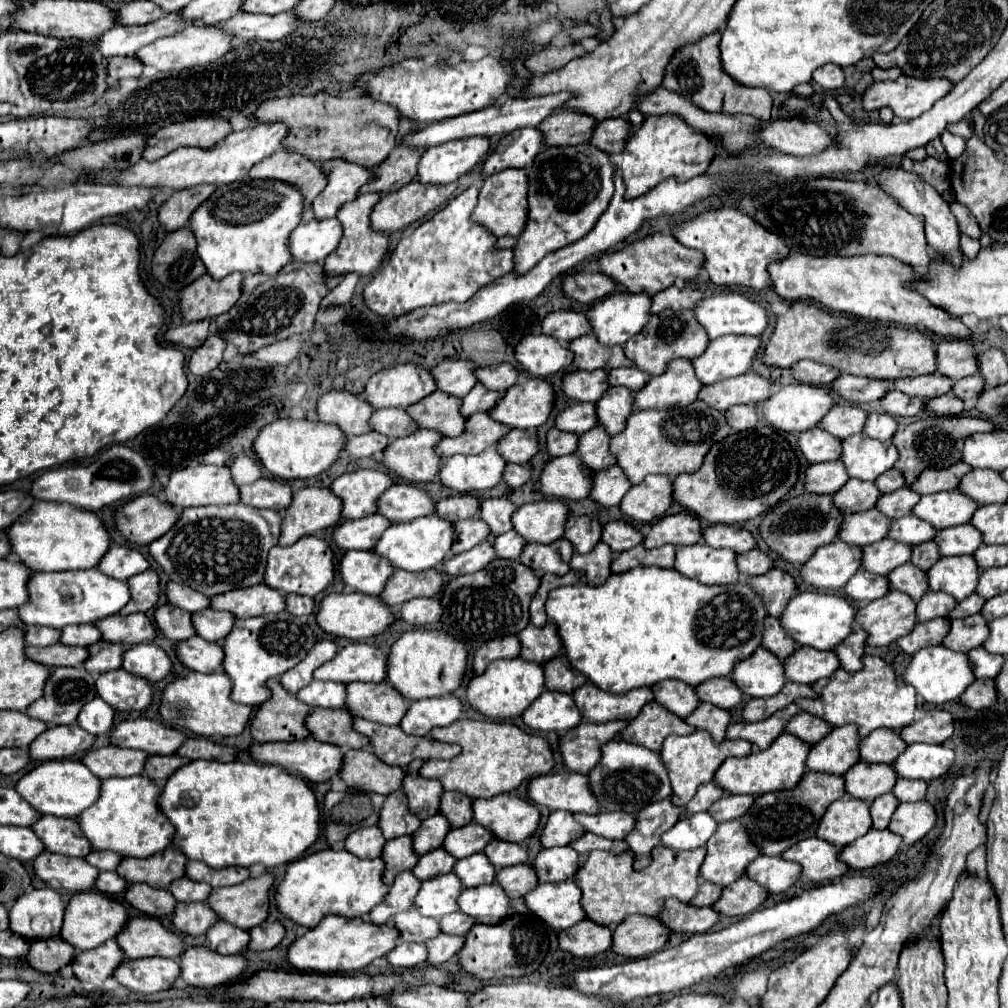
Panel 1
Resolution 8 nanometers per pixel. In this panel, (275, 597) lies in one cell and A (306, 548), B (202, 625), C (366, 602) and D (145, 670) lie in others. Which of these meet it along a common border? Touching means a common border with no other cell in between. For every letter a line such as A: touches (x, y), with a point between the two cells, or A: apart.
A: touches (274, 588)
B: touches (224, 610)
C: apart
D: apart

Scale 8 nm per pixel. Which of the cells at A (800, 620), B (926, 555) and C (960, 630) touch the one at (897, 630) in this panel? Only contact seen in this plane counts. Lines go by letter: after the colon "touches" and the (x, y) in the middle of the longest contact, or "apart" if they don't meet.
A: touches (856, 615)
B: apart
C: apart

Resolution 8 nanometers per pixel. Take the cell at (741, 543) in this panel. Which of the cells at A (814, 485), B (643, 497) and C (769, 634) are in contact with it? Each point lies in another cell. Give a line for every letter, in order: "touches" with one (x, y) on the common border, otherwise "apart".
A: apart
B: apart
C: apart

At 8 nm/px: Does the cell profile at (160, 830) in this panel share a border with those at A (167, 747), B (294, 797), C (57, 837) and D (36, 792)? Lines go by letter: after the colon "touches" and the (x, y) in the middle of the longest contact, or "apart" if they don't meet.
A: apart
B: touches (166, 815)
C: touches (84, 833)
D: touches (94, 803)

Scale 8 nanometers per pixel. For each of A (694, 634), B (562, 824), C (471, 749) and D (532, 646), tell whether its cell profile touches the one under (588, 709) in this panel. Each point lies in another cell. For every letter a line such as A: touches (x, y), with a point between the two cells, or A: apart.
A: touches (617, 692)
B: apart
C: apart
D: apart

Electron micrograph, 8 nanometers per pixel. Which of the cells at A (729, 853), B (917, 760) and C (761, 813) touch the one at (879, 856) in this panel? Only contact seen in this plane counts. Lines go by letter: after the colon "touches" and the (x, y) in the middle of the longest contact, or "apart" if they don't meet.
A: apart
B: apart
C: apart

